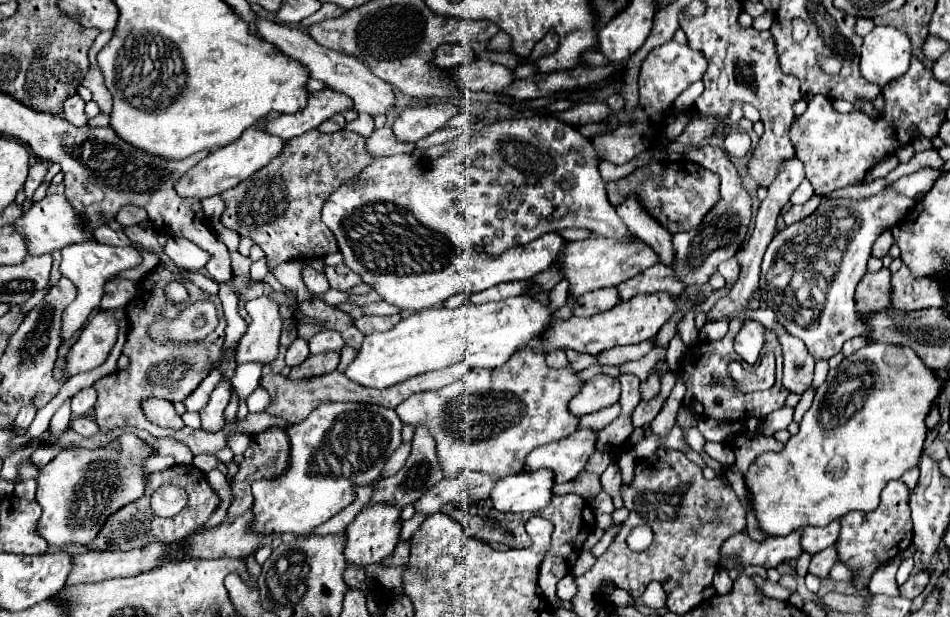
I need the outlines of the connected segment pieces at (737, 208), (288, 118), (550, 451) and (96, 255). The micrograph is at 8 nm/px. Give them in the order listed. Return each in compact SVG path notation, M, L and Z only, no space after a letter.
M704 144L690 148L682 154L688 160L694 160L702 168L710 168L712 172L718 172L722 178L720 184L720 200L714 204L714 208L704 216L704 220L692 230L692 232L680 232L674 236L674 248L676 248L676 264L674 272L684 280L686 286L702 286L710 280L710 276L718 270L718 264L732 258L738 248L744 244L750 228L752 218L752 198L750 192L744 188L742 178L736 170L736 166L730 162L724 148L714 144Z
M324 88L320 92L308 94L308 104L304 110L298 110L296 114L280 114L274 120L266 120L264 126L268 134L288 142L312 128L318 128L324 120L328 120L336 112L344 112L350 108L354 106L348 96L332 88Z
M588 428L576 430L572 436L566 436L556 444L534 448L524 460L524 472L550 468L554 472L554 482L574 480L588 462L588 456L594 452L594 444L596 444L594 430Z
M80 242L80 244L70 244L62 248L62 264L60 264L60 272L62 276L68 276L76 288L78 288L78 296L76 300L64 310L62 314L62 328L60 328L60 338L62 338L62 346L66 346L72 336L84 326L84 322L88 320L90 312L94 308L98 308L104 294L104 284L130 268L136 268L142 262L142 256L138 254L138 250L134 250L132 246L108 246L108 244L100 244L100 242Z

